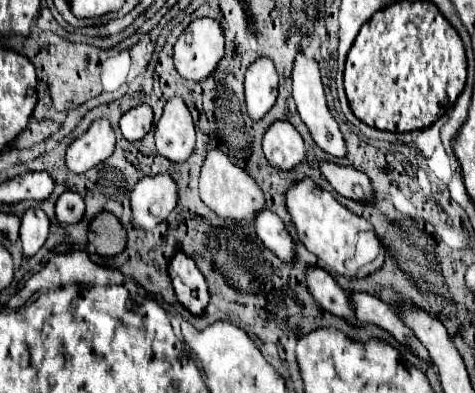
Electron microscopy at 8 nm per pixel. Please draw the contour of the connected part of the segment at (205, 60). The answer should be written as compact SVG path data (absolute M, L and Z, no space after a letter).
M196 19L174 47L176 71L190 81L206 79L224 57L224 33L214 19Z

